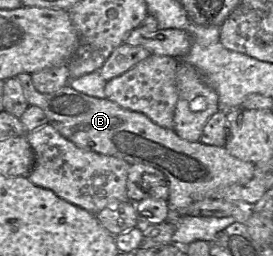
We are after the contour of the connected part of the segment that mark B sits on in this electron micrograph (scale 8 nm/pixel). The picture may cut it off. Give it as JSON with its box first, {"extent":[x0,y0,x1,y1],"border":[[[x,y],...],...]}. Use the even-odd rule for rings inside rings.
{"extent":[16,74,254,215],"border":[[[31,74],[16,76],[29,105],[40,107],[52,124],[76,146],[110,155],[132,164],[143,164],[161,171],[168,182],[167,203],[171,215],[183,211],[196,201],[213,195],[233,184],[243,184],[254,178],[254,164],[232,156],[224,146],[180,138],[173,129],[154,123],[145,114],[128,110],[107,98],[89,96],[65,85],[52,93],[41,93],[33,85]]]}

